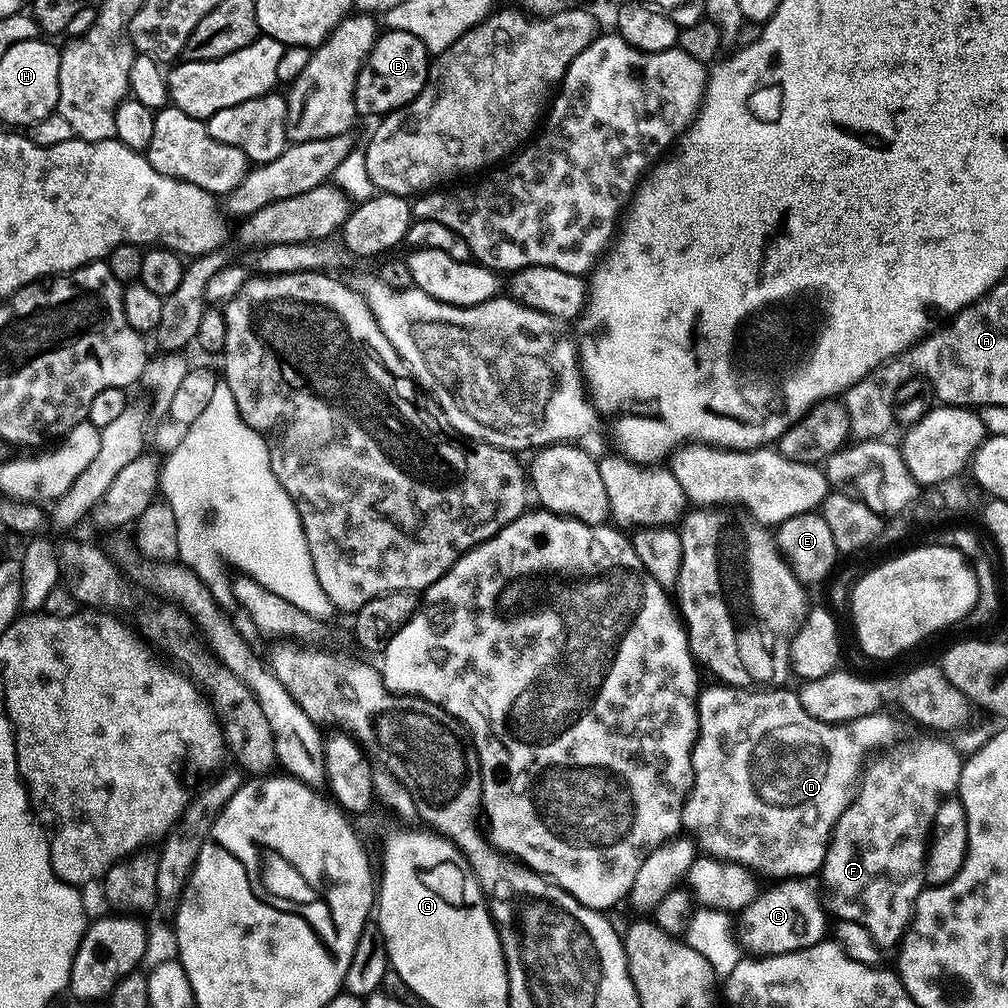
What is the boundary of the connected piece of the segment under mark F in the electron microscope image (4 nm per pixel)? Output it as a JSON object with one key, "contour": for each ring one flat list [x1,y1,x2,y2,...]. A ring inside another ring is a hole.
{"contour":[[922,734,917,740,908,740,893,752,884,752,876,761,863,769,862,779,855,789,851,804,838,818,828,841,828,853,824,859,823,887,833,892,840,900,852,904,851,915,864,924,872,935,877,949,895,949,903,940,916,900,924,891,924,858,928,855,930,833,936,822,936,811,945,799,960,787,962,755,951,744,951,739,940,734]]}

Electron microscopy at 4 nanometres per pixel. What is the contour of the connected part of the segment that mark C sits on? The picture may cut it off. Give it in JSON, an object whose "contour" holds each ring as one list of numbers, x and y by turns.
{"contour":[[780,878,768,889,757,891,756,897,738,914,738,943,745,953,753,957,777,956,794,950,809,948,821,943,824,936,824,904,820,901,821,889,812,878]]}

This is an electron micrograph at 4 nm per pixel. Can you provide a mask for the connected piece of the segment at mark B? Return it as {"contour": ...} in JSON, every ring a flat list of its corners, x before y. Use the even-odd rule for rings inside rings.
{"contour":[[384,30,379,33,370,50,370,54,364,59,362,70,356,75,356,89,354,90,354,102,356,111,361,117,383,117,396,108,406,106,415,96,424,89,428,81,430,71,430,53,422,42,422,38,414,38,414,34,402,30]]}

